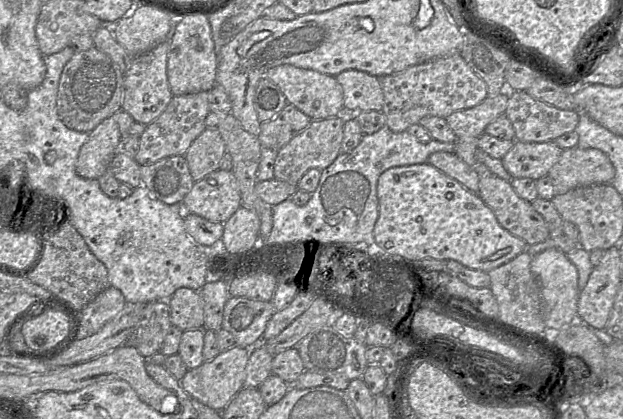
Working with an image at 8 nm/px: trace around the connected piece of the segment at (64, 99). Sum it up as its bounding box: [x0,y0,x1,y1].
[57,47,124,133]

